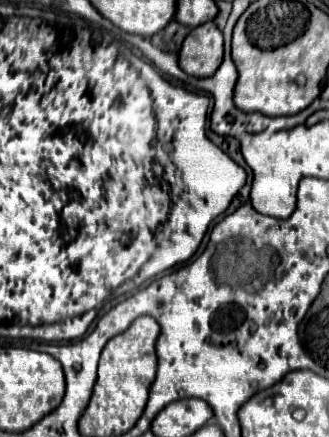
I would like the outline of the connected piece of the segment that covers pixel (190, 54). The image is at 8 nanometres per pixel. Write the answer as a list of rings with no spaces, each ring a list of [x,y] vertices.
[[[208,21],[184,39],[180,51],[180,67],[192,77],[210,77],[218,71],[224,57],[224,41],[220,29]]]

